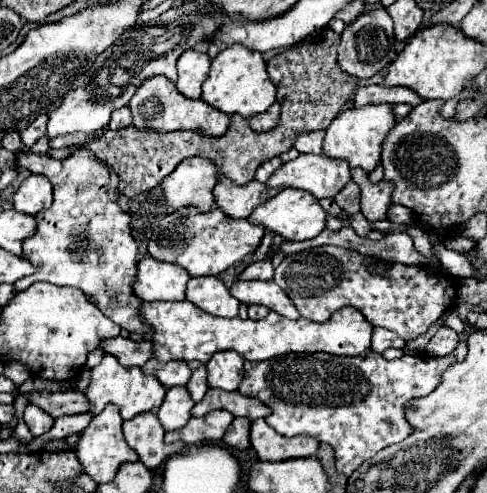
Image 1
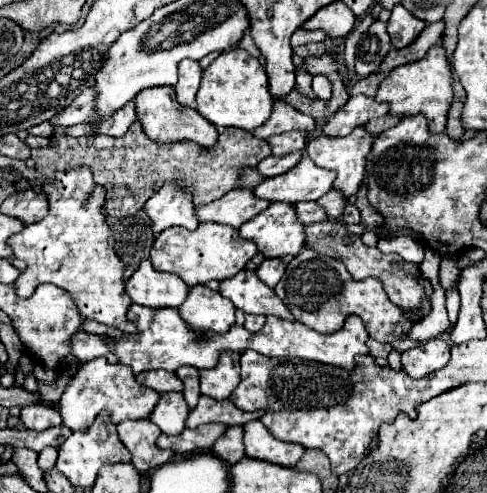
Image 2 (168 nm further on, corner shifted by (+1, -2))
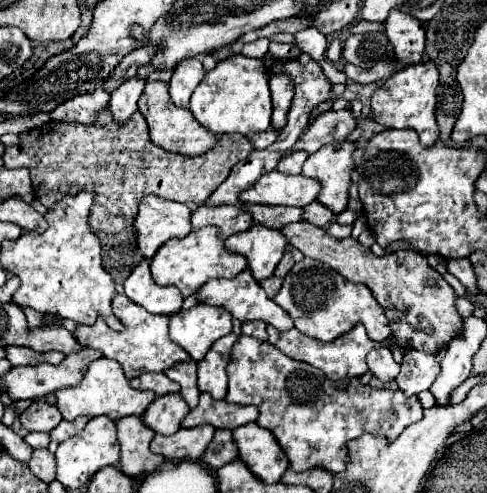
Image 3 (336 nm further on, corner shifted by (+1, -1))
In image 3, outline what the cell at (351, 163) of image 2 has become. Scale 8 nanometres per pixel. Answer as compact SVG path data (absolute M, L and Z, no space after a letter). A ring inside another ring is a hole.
M343 141L335 147L323 145L317 153L311 153L303 165L303 175L315 177L321 183L317 199L333 213L341 213L347 207L347 189L355 169L355 147L355 141Z

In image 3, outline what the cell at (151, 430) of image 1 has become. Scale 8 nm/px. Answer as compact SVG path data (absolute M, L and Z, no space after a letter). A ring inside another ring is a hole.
M123 417L117 421L117 439L121 445L121 471L125 475L151 473L165 457L151 453L149 443L155 433L141 421L141 417Z

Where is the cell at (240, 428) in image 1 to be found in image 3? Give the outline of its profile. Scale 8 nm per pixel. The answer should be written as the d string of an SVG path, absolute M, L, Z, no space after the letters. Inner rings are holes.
M217 429L213 441L209 443L209 447L207 447L207 451L203 453L201 459L209 467L219 469L221 465L227 465L227 463L235 461L237 457L239 457L239 453L237 453L237 447L235 447L235 441L233 441L233 431Z

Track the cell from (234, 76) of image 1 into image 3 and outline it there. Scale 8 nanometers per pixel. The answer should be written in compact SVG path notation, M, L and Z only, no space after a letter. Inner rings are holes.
M241 53L219 61L213 71L205 73L201 85L197 85L193 91L189 109L193 111L195 119L215 135L253 135L267 131L271 127L271 93L267 67L259 59L249 59Z

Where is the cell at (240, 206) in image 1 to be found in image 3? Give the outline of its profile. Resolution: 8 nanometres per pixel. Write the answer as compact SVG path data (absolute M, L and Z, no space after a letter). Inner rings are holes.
M245 203L237 205L203 205L191 215L193 229L201 229L207 225L215 225L221 231L221 237L227 239L233 233L247 231L253 225L251 213L245 213Z

